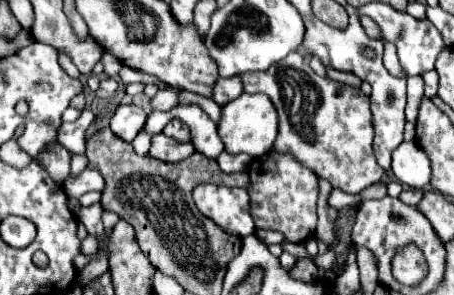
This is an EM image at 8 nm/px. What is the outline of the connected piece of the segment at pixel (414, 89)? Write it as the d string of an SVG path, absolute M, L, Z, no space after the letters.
M408 77L407 104L405 108L406 120L408 122L416 121L421 97L423 97L423 79L421 77Z

